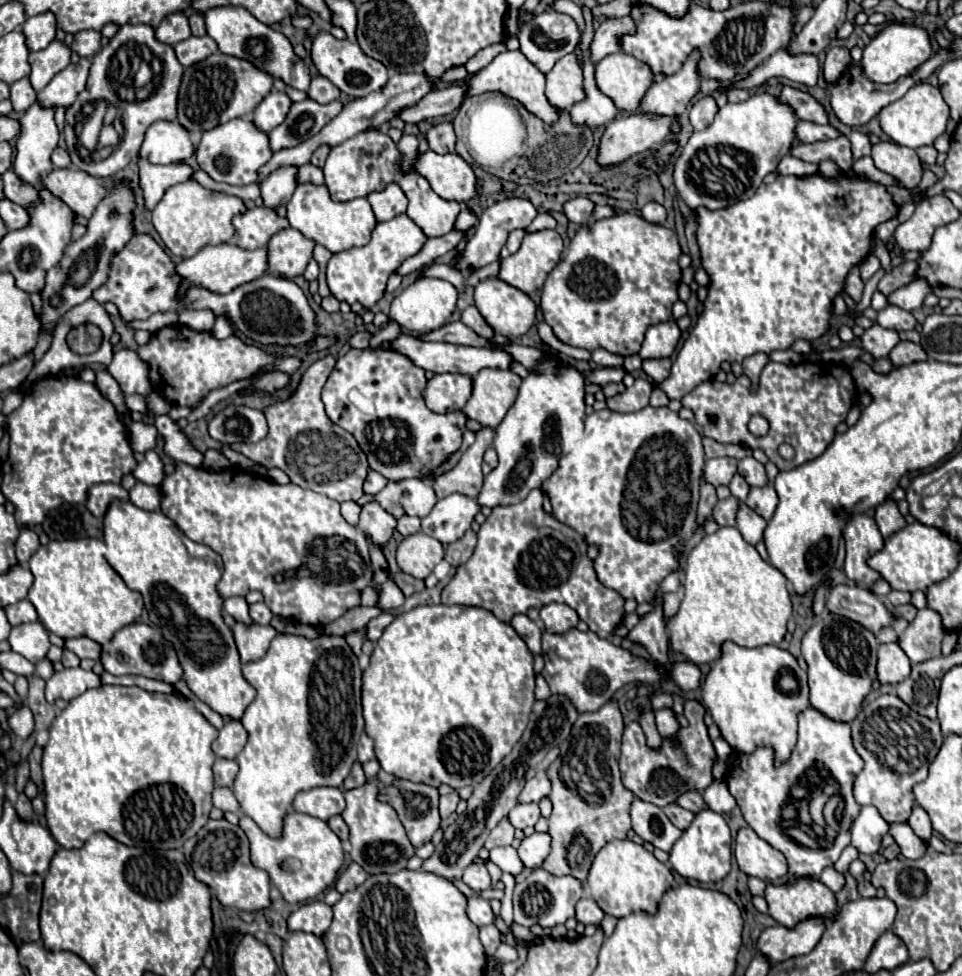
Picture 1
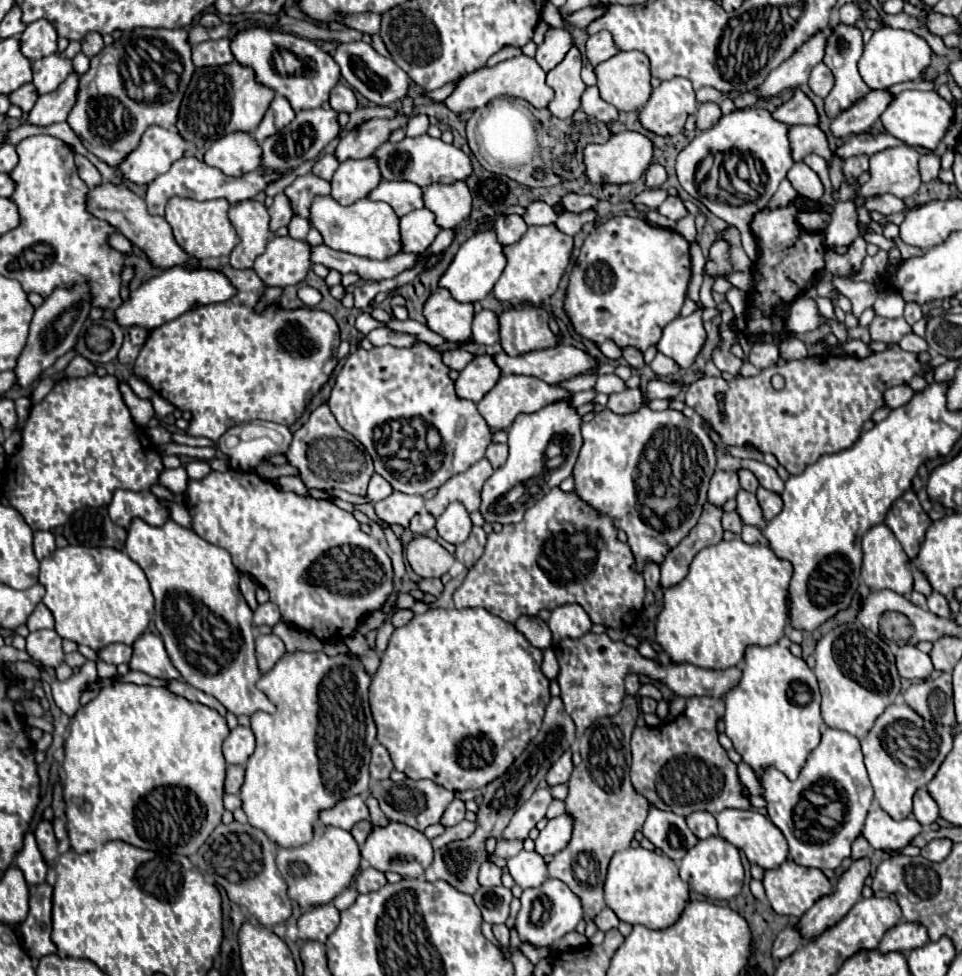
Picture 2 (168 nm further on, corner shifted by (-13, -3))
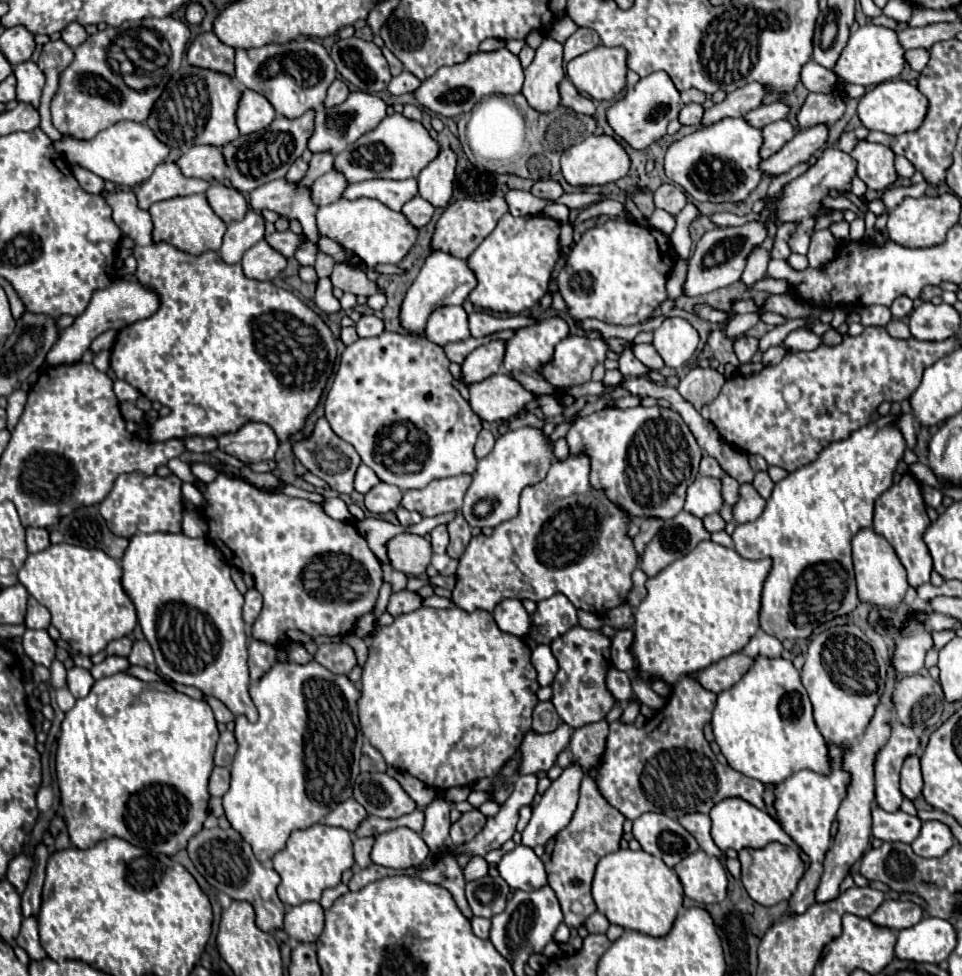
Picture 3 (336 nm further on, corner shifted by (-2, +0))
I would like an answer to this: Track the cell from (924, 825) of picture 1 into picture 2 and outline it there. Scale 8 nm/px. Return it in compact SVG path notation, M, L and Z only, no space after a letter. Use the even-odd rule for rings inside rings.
M919 788L917 796L913 796L913 814L923 826L929 826L939 818L937 802L933 800L933 796L929 796L925 788Z

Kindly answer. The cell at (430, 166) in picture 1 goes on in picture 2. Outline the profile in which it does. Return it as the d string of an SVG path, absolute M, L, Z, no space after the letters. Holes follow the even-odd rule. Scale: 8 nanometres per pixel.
M421 134L417 138L405 136L401 142L387 140L373 152L373 158L377 160L383 180L407 180L421 188L435 182L451 184L455 180L465 180L473 170L469 156L463 150L455 148L453 144L445 144L441 138L431 138L429 134Z

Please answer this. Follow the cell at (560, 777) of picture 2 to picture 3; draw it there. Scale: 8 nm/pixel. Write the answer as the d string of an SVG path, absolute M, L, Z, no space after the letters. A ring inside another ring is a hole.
M560 725L554 733L544 733L538 737L538 733L530 731L520 749L526 753L526 761L522 761L522 773L538 773L538 771L548 771L556 759L558 753L566 749L568 741L572 737L572 729L568 725Z

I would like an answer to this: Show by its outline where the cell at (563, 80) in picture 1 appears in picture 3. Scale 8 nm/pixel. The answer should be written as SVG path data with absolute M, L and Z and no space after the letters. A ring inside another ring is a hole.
M544 39L536 49L530 67L524 69L526 81L522 95L536 111L550 113L560 105L560 81L566 77L562 61L562 45L554 39Z

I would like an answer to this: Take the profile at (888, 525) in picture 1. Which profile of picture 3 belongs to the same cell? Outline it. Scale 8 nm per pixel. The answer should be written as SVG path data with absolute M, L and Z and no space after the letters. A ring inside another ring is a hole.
M904 475L900 483L892 485L888 491L884 491L878 497L876 509L874 509L874 531L880 533L894 547L900 563L904 565L904 569L908 573L908 583L912 587L918 587L918 585L930 581L932 561L930 561L930 553L922 541L922 533L926 531L928 525L930 525L930 519L924 509L920 485L912 475Z

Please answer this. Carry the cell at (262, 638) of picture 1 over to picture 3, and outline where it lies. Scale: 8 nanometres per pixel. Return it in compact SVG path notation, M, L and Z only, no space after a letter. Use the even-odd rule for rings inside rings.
M250 639L248 645L248 667L250 667L250 679L258 681L278 659L276 647L266 643L266 641L258 641L258 639Z

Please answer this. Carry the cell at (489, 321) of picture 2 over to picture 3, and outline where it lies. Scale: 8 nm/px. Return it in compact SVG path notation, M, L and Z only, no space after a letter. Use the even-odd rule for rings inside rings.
M474 311L468 315L470 321L470 333L472 337L480 339L484 335L496 333L496 331L504 331L504 329L518 329L518 327L526 327L526 325L533 325L536 320L528 313L526 315L512 315L512 317L494 317L486 311Z

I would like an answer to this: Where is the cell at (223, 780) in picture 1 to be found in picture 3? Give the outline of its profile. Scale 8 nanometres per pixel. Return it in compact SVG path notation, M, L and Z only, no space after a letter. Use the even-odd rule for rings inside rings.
M214 767L212 775L210 775L210 795L214 797L222 797L228 791L230 785L230 771L226 767Z

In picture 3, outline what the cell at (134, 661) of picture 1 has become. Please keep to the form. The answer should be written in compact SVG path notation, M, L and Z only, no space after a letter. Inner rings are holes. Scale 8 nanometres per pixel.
M146 639L134 641L132 651L130 651L130 655L128 655L128 661L130 661L130 665L140 665L140 667L146 667L146 669L150 669L150 671L156 671L152 647L150 647L150 643L148 643Z

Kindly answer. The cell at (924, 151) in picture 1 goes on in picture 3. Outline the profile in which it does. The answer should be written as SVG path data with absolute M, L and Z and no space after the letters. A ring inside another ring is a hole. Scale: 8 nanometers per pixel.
M896 157L896 173L898 173L900 177L910 179L910 177L916 173L916 167L914 167L906 157Z

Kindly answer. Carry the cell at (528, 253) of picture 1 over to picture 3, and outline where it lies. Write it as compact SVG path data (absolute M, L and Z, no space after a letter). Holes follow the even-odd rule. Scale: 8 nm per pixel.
M506 213L498 227L468 257L470 269L478 277L478 285L468 299L476 307L512 315L534 307L548 291L550 273L560 257L558 233L560 225L546 215L514 217Z

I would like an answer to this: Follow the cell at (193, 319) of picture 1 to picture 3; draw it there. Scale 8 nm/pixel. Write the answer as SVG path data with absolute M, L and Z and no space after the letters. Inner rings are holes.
M266 239L258 241L242 257L244 273L250 279L258 279L258 281L272 281L272 279L276 279L286 269L286 265L288 265L286 257L280 251L272 249Z

